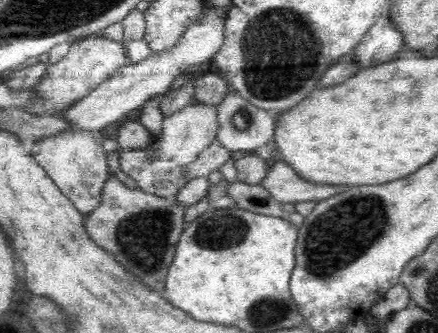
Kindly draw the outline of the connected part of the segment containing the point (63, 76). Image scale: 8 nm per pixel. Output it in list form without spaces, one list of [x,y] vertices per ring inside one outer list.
[[[92,35],[71,44],[68,53],[56,64],[47,64],[46,73],[38,84],[31,88],[33,98],[25,111],[35,115],[56,114],[66,109],[73,101],[87,96],[98,84],[111,78],[121,66],[129,65],[124,42],[115,42],[101,35]]]

